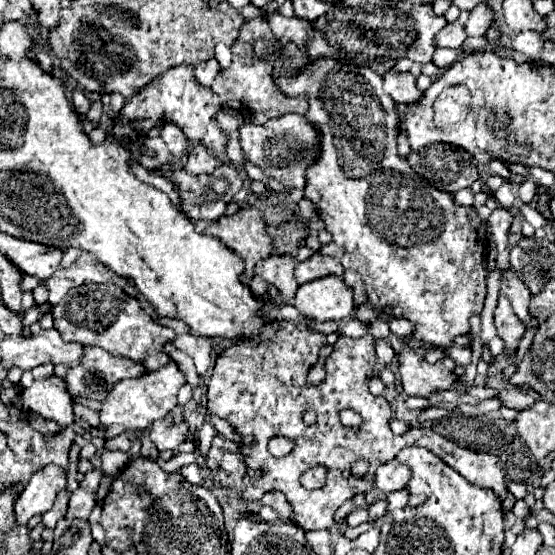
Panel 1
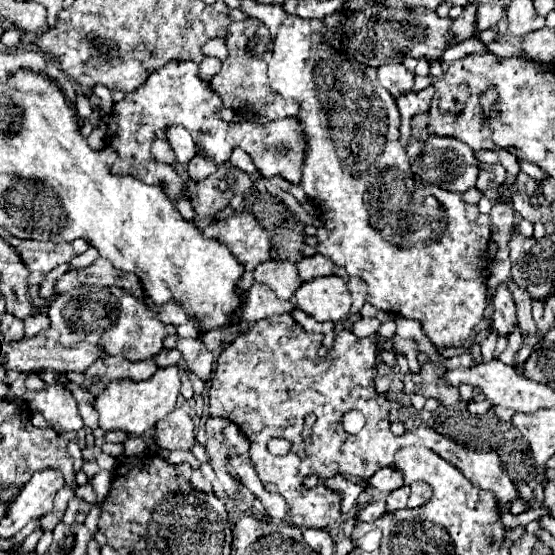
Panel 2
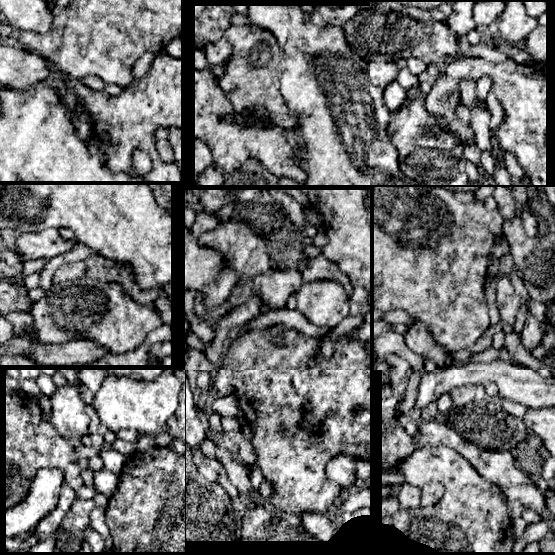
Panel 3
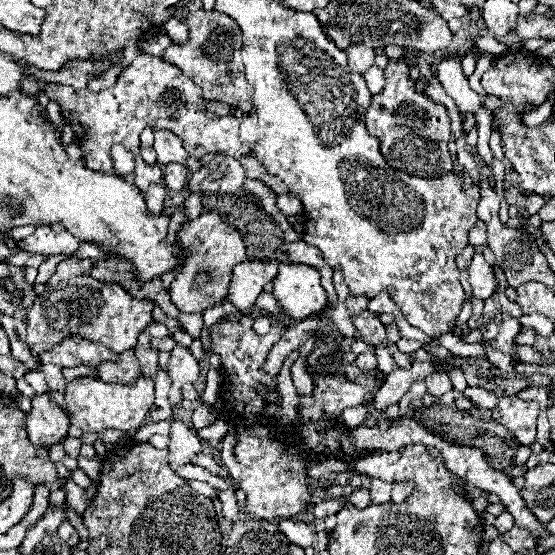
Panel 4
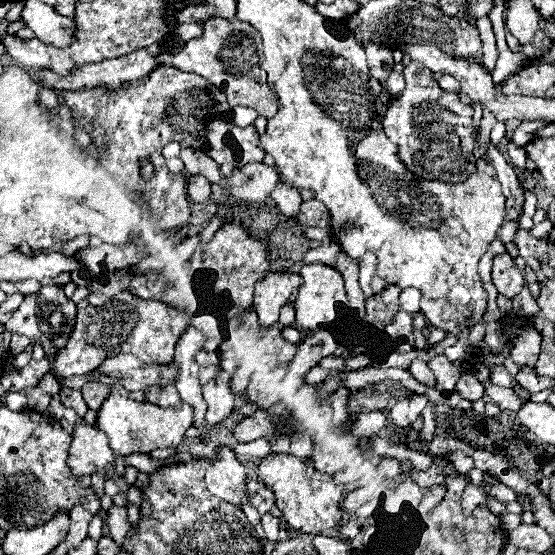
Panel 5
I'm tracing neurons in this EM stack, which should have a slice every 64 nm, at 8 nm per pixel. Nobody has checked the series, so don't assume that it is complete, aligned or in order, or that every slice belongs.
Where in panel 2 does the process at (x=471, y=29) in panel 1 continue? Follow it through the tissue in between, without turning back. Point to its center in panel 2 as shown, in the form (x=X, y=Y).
(x=489, y=16)

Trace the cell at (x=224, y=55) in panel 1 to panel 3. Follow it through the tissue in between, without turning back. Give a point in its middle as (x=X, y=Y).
(x=219, y=53)

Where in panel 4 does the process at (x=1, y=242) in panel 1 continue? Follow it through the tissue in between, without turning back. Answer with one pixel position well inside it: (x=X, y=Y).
(x=45, y=242)

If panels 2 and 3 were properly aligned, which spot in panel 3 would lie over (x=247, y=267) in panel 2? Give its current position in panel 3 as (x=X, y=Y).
(x=246, y=271)

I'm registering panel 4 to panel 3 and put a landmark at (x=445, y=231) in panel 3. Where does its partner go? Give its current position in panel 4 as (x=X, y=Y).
(x=419, y=219)

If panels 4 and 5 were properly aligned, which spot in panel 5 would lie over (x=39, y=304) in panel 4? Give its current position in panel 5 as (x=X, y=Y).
(x=74, y=323)

